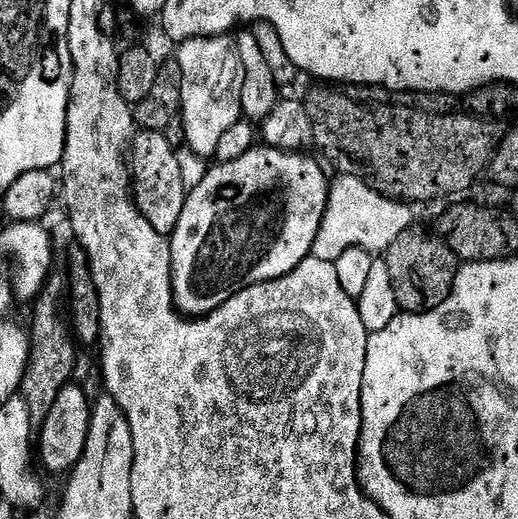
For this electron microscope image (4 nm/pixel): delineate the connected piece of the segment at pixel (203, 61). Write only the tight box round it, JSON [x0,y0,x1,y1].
[174,35,243,158]

